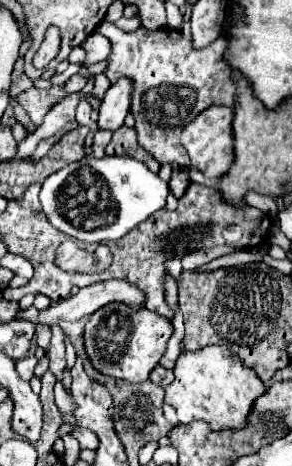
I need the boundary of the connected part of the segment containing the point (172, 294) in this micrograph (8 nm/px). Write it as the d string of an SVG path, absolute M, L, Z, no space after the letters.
M167 275L167 285L165 285L165 295L167 295L167 305L170 309L175 309L178 306L178 286L175 279L171 275Z

